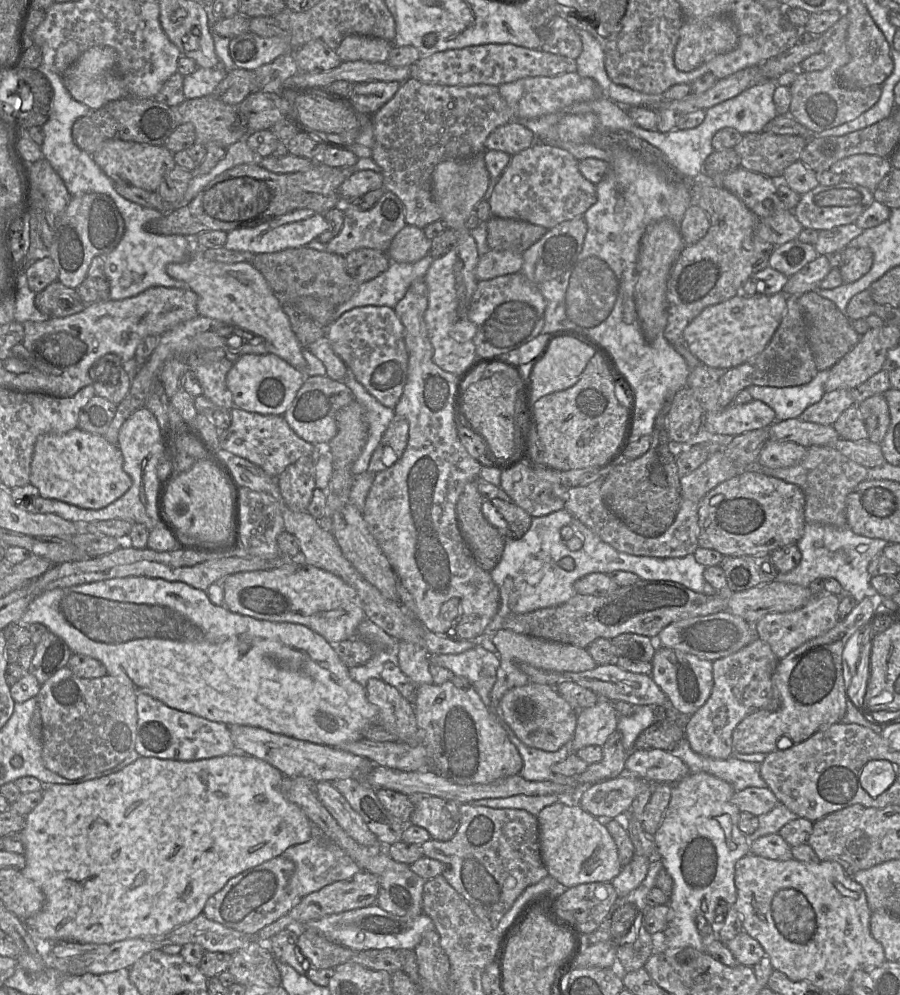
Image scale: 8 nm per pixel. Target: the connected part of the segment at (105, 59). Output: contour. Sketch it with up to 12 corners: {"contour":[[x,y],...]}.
{"contour":[[93,46],[61,75],[90,110],[129,97],[116,52]]}

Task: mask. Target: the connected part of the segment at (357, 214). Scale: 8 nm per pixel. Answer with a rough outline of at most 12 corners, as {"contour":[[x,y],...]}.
{"contour":[[385,191],[369,210],[342,204],[341,231],[327,243],[345,257],[387,253],[406,226],[405,208]]}

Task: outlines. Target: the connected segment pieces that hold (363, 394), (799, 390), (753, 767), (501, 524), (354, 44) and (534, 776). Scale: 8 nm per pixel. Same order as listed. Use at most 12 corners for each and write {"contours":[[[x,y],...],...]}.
{"contours":[[[348,367],[343,382],[363,408],[367,441],[352,466],[367,471],[372,453],[395,417],[356,380]],[[829,370],[792,387],[751,385],[776,421],[799,418],[823,397]],[[684,737],[671,751],[690,773],[706,772],[735,791],[767,788],[759,762],[696,753]],[[484,501],[482,513],[505,537],[521,538],[532,517],[513,502]],[[349,35],[335,52],[342,62],[386,62],[393,43]],[[500,719],[518,749],[528,781],[577,783],[556,774],[552,765],[572,752],[571,741],[547,752],[525,745]]]}

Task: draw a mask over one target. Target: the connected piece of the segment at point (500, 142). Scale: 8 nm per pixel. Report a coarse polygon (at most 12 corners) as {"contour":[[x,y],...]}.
{"contour":[[521,121],[497,127],[486,150],[513,156],[536,142]]}

